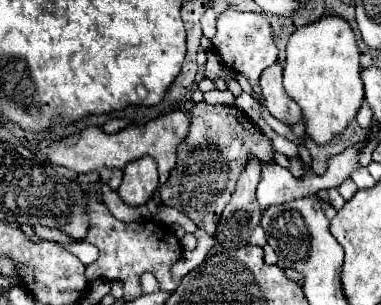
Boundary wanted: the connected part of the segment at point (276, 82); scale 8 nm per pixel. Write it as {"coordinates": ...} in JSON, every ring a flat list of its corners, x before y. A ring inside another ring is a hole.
{"coordinates":[[278,62,262,72,260,88,266,98,266,108,274,118,284,120,286,124,296,124,302,118,298,104,294,104,294,100,286,96,286,90,282,86,282,66]]}

